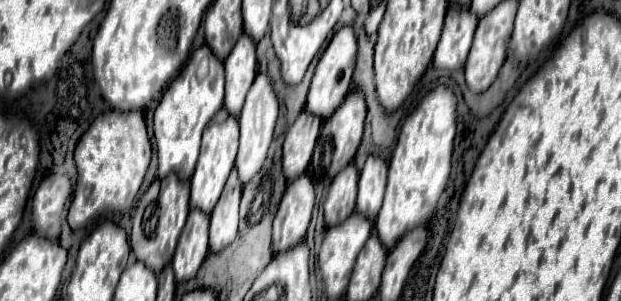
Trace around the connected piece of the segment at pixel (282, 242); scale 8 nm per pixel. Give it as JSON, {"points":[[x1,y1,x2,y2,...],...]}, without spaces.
{"points":[[307,175,287,183,281,197,279,211,273,221,273,251,287,251,301,243,311,221,311,211,315,203,315,191]]}

